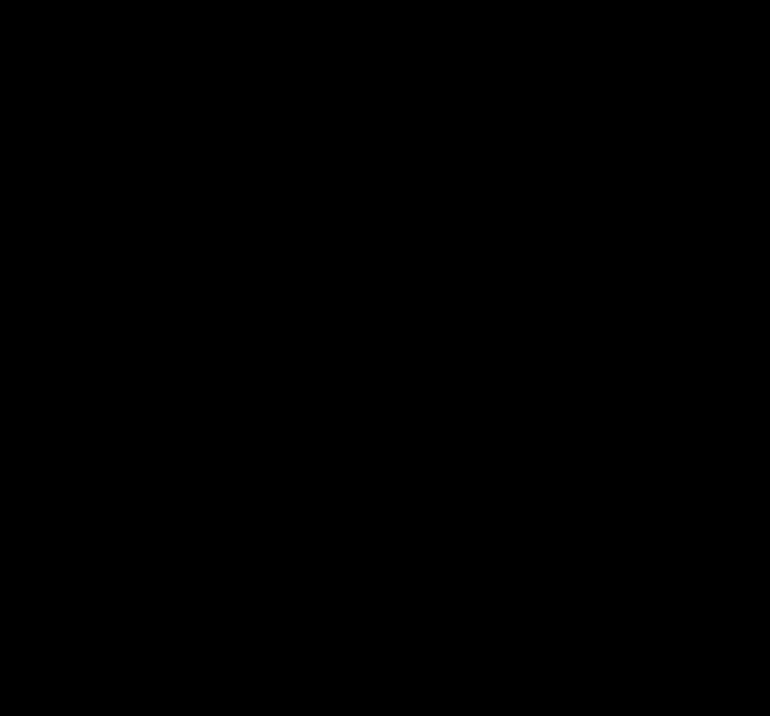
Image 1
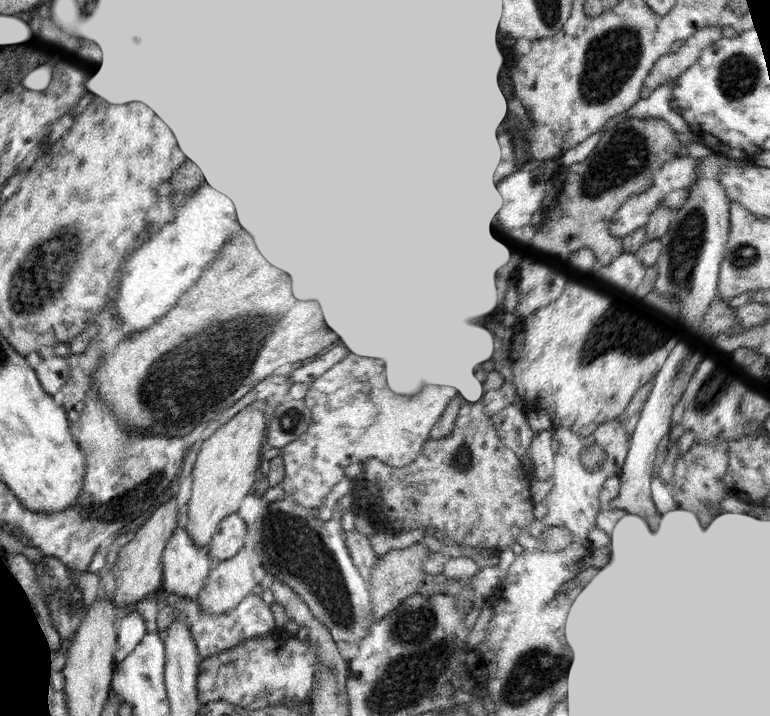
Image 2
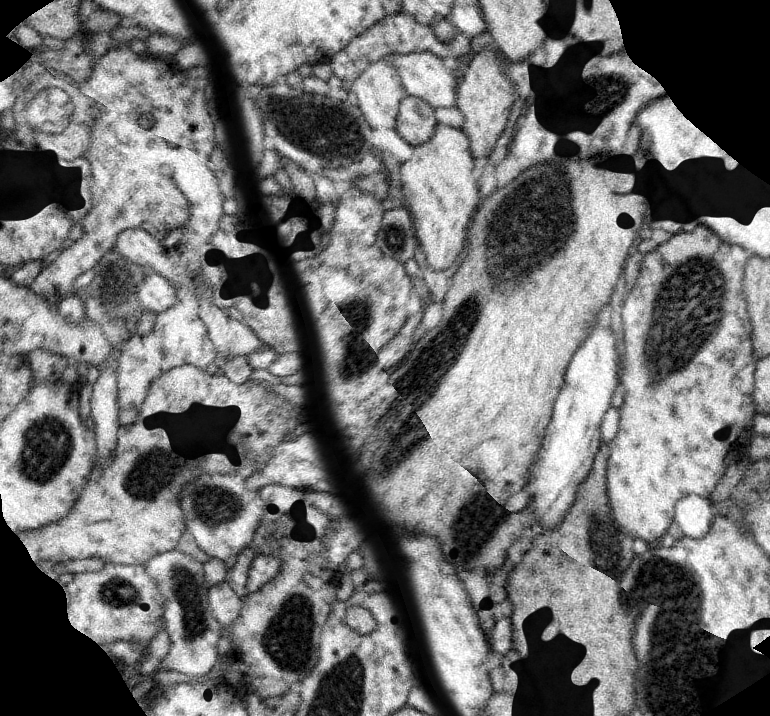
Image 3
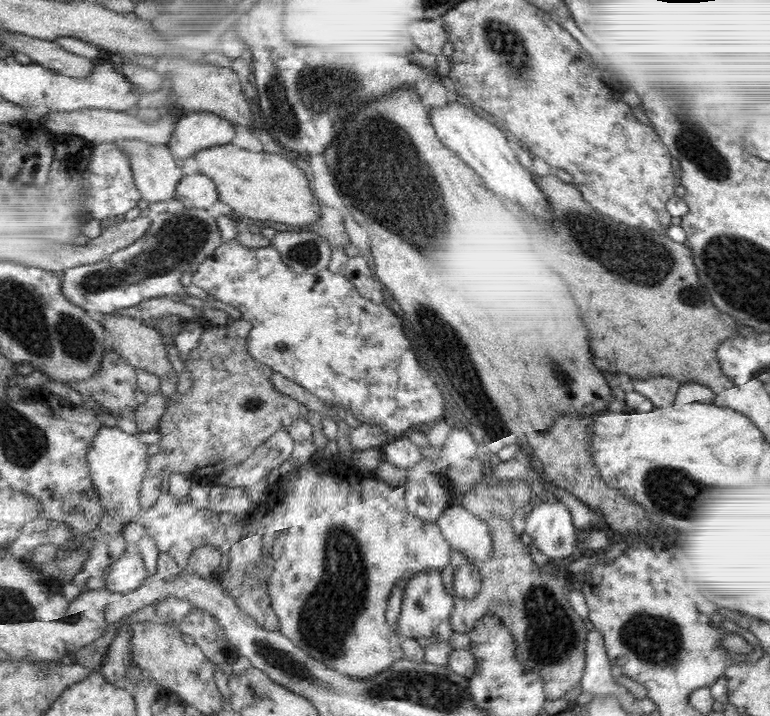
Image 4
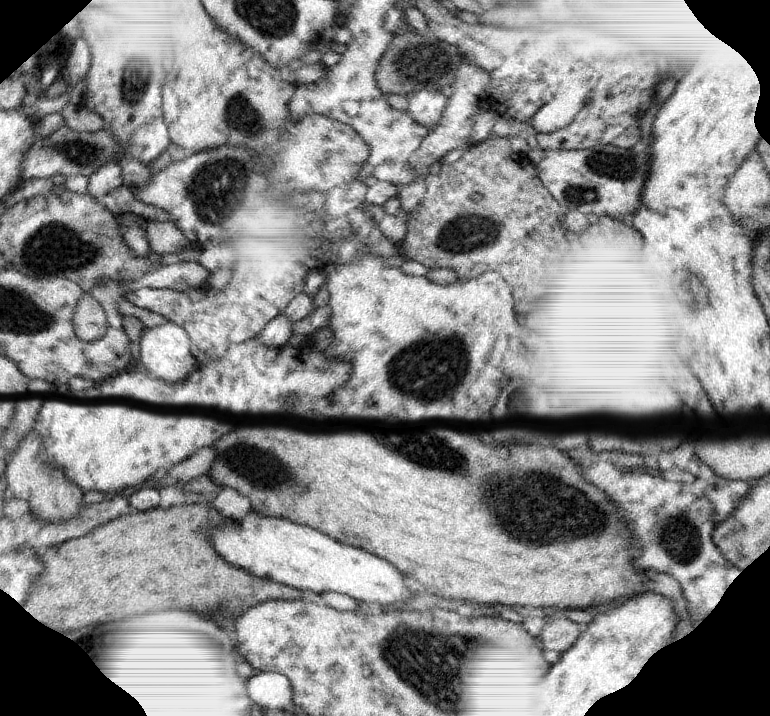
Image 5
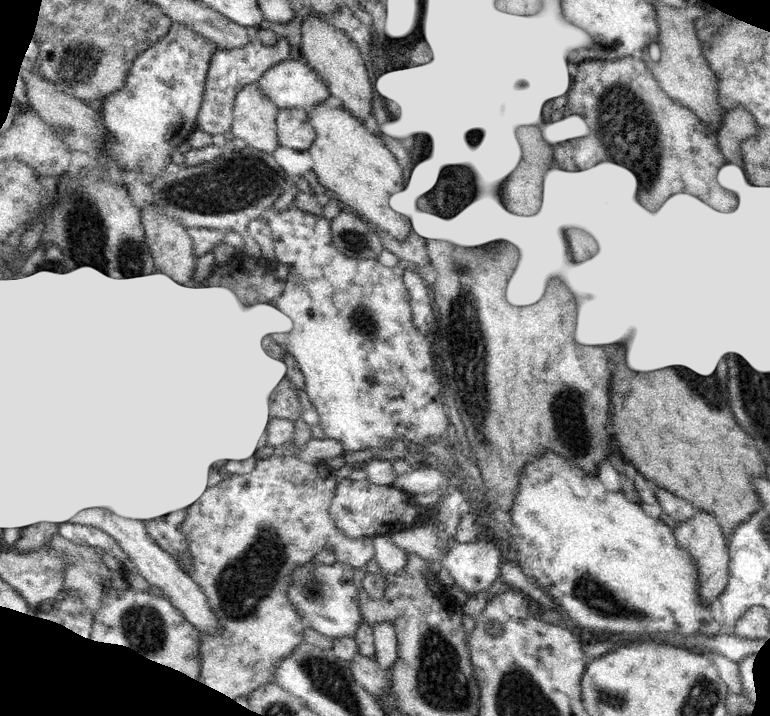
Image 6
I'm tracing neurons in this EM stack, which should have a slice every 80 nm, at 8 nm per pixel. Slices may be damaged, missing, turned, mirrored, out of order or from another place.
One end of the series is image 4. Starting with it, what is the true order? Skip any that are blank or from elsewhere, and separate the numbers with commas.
4, 2, 6, 3, 5

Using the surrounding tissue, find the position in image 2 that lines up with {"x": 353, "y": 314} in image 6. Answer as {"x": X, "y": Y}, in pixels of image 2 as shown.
{"x": 365, "y": 399}

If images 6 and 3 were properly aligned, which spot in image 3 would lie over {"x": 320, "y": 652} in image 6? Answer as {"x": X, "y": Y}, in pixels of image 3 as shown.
{"x": 189, "y": 556}

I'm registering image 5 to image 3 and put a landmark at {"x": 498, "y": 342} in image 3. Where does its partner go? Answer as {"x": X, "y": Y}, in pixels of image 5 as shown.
{"x": 394, "y": 486}

